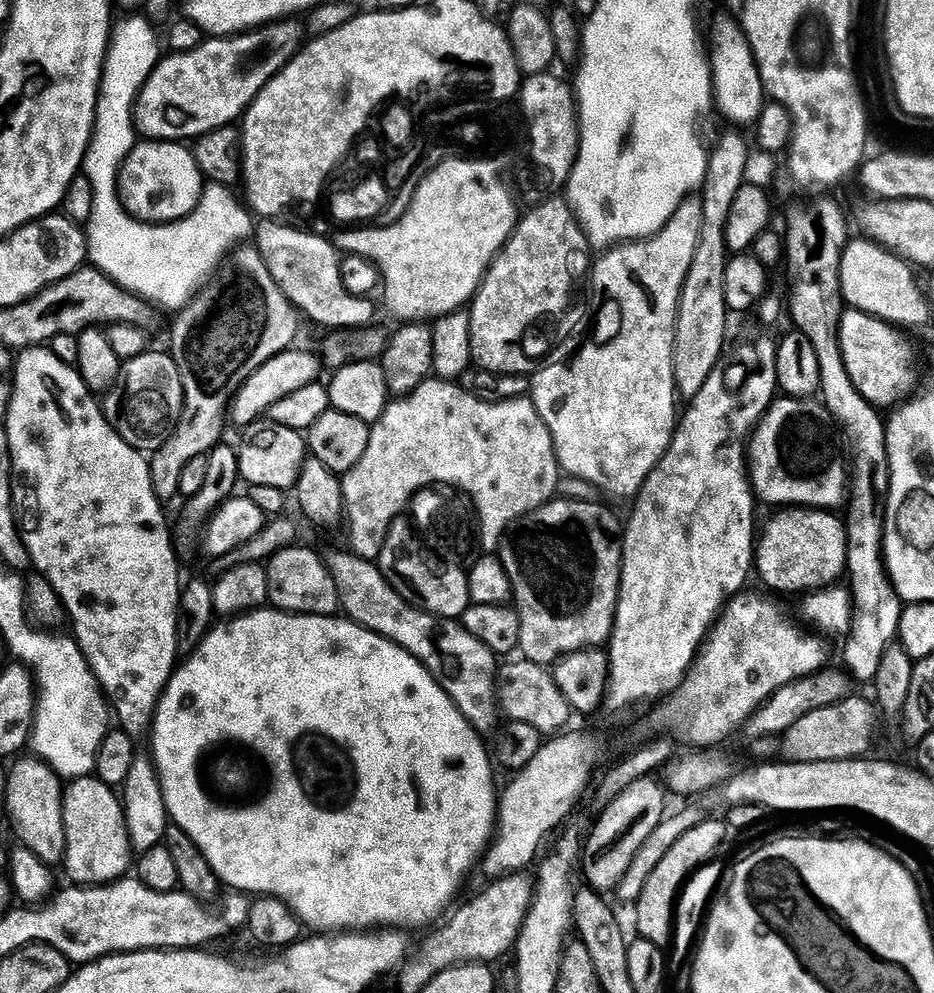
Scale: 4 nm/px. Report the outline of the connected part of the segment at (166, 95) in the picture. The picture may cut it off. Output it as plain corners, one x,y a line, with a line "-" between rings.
281,18
273,23
251,29
234,36
205,39
194,50
168,54
157,64
148,81
136,98
136,130
145,140
174,140
192,142
197,136
215,128
229,127
239,121
254,98
291,62
300,51
304,36
303,29
295,24
295,19

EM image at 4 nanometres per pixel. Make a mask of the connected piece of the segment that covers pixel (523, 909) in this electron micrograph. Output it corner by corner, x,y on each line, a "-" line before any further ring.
523,871
513,872
511,876
501,876
489,883
489,888
481,896
476,896
461,912
451,913
452,921
448,924
448,933
444,936
444,944
452,948
451,959
456,962
478,960
496,962
499,956
511,953
520,937
520,931
532,898
536,895
536,881

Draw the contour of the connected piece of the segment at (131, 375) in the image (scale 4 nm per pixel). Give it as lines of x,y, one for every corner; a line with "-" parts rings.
149,350
143,352
138,358
130,358
122,364
122,384
124,380
124,405
120,408
120,417
115,417
114,427
132,448
145,454
155,453
157,448
163,446
164,441
172,435
178,421
186,407
184,383
180,377
180,371
175,360
167,351
155,352

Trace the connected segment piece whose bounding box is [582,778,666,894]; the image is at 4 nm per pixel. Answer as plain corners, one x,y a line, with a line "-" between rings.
645,778
634,782
630,790
622,790
614,802
601,807
600,817
588,836
587,844
583,847
582,869
587,887
595,888
601,894
611,893
622,882
626,870
630,870
630,862
634,862
634,854
638,854
642,842
658,830
666,815
664,809
666,789
659,779

